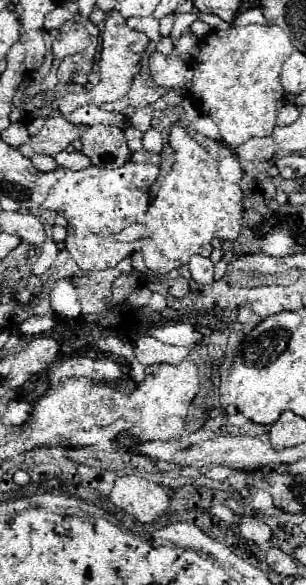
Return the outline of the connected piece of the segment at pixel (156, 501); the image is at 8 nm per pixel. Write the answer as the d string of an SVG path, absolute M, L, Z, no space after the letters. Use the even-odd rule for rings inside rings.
M120 475L114 483L110 499L144 523L168 509L168 495L162 485L138 475Z

